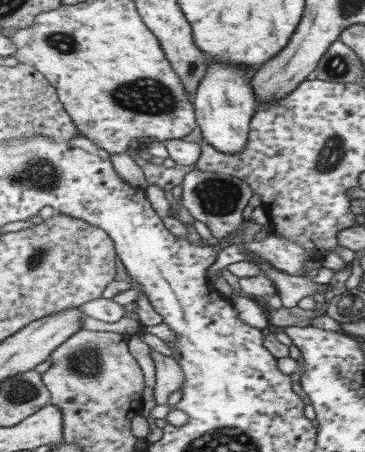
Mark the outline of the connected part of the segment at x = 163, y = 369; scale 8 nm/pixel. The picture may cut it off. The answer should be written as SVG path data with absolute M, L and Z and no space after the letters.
M156 350L150 351L156 369L156 385L154 397L156 405L167 405L174 391L184 387L184 372L176 359L166 356Z

